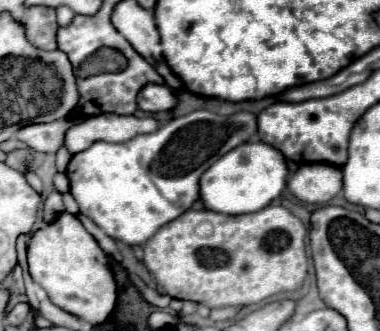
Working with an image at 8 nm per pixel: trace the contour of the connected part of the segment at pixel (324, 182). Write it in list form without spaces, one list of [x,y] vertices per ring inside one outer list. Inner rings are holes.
[[[302,164],[290,176],[288,190],[302,202],[326,204],[342,190],[342,170],[332,164]]]

